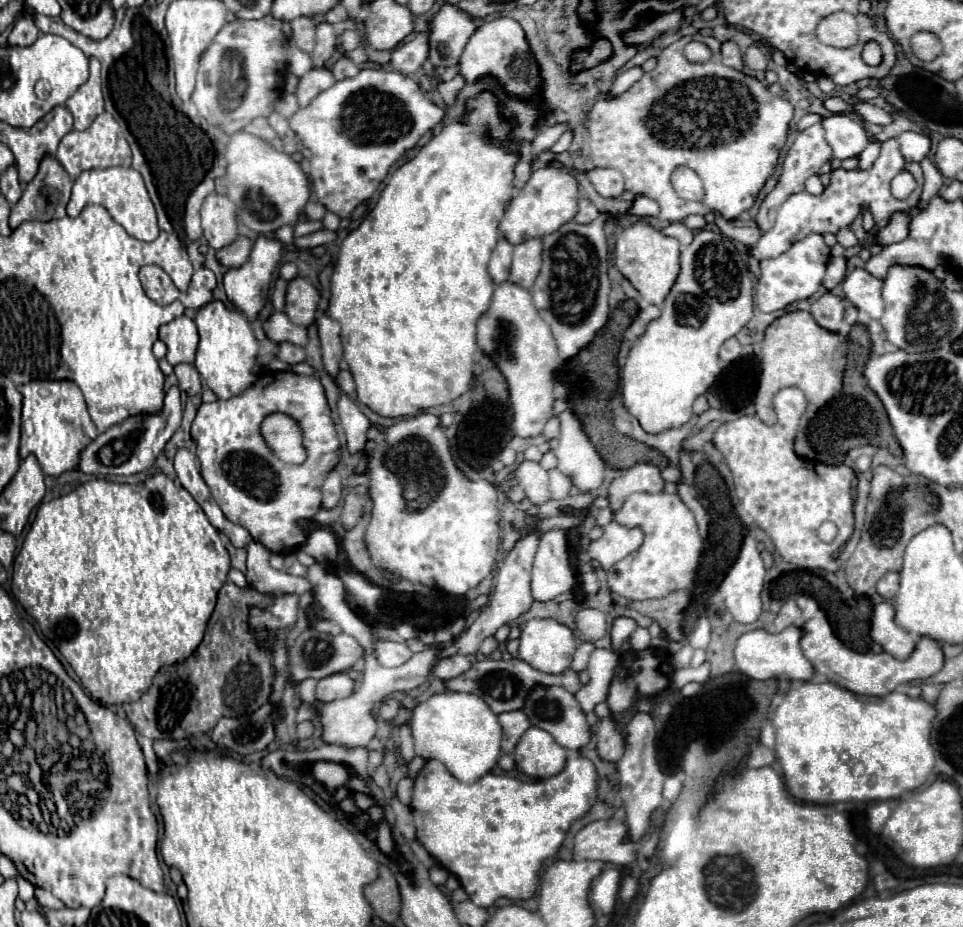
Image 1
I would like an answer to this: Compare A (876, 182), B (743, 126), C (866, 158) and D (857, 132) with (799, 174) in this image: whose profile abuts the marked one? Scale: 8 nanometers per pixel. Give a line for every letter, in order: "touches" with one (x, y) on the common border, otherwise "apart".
A: touches (779, 208)
B: touches (782, 155)
C: apart
D: touches (825, 139)

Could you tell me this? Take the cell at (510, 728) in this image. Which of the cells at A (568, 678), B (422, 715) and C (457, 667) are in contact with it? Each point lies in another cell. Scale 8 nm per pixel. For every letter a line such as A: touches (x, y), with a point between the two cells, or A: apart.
A: touches (510, 710)
B: touches (502, 732)
C: apart

